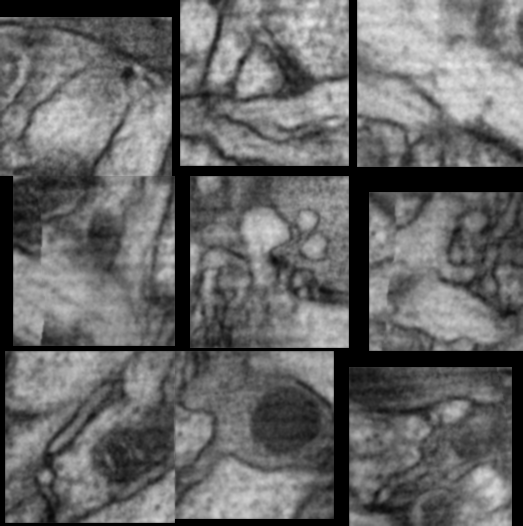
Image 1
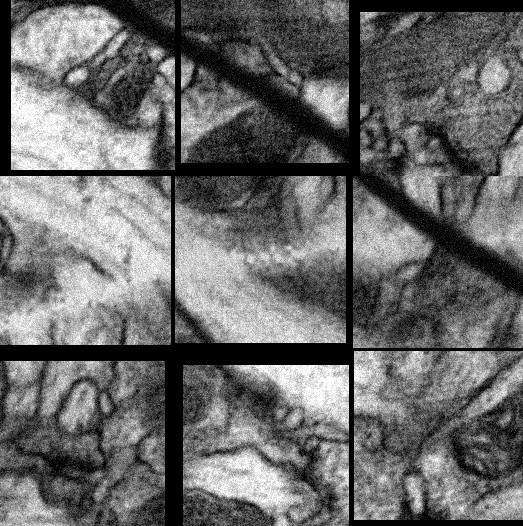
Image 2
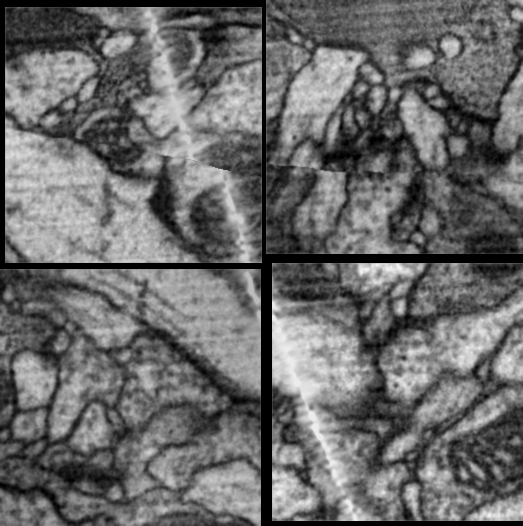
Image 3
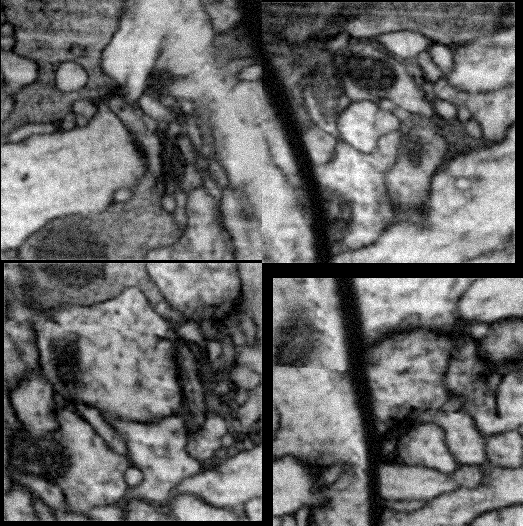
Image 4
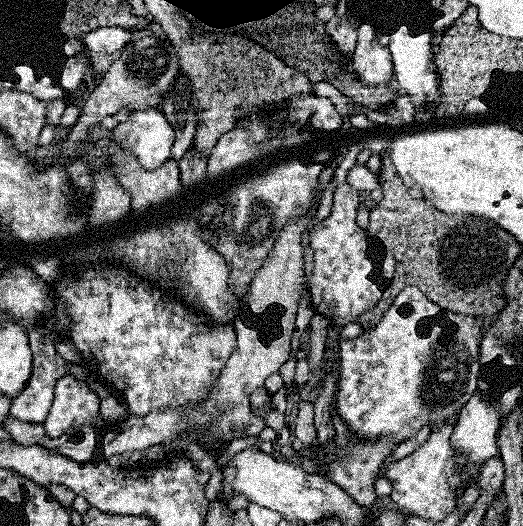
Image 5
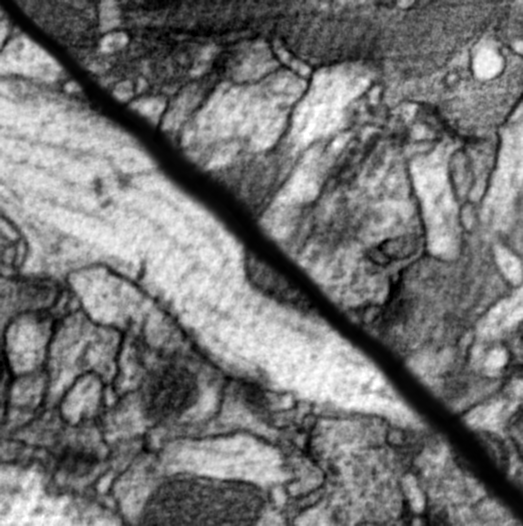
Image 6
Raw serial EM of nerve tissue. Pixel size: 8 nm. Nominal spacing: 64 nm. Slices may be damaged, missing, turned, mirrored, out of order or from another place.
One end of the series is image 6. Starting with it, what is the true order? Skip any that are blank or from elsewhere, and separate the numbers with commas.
6, 2, 3, 1, 4, 5

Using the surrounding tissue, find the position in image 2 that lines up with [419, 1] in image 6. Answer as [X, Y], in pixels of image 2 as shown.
[425, 17]

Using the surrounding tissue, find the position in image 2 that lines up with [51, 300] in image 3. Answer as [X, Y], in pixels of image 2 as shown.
[34, 263]

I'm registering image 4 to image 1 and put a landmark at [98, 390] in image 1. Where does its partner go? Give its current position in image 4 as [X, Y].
[78, 391]

